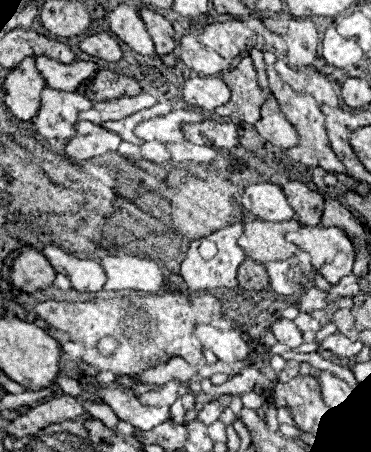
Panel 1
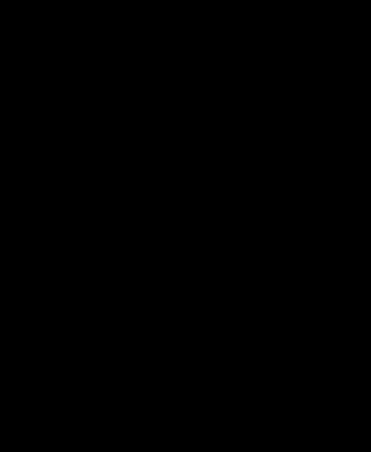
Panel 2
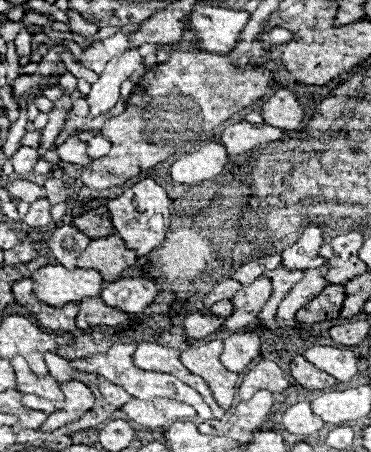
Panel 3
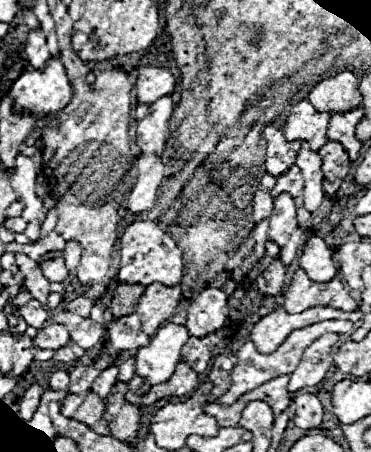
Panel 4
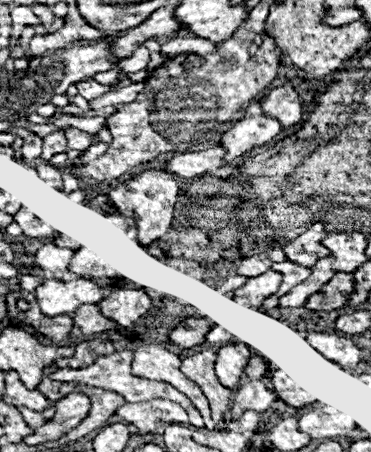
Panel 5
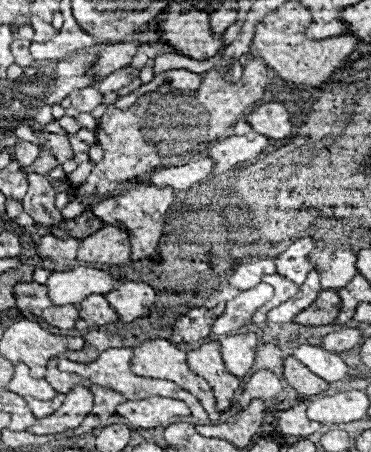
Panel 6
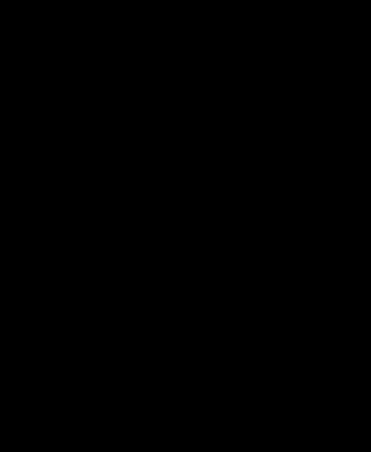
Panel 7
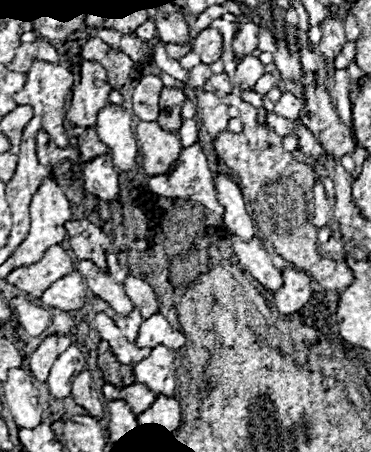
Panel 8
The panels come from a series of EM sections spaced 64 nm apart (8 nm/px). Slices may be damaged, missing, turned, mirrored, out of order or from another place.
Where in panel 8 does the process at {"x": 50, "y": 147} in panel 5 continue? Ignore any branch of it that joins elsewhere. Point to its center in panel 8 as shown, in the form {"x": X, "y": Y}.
{"x": 219, "y": 83}

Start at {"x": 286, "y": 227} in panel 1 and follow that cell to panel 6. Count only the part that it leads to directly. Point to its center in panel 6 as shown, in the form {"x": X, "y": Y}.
{"x": 110, "y": 245}

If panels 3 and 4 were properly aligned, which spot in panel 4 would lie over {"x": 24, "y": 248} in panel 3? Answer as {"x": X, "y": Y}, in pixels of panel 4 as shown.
{"x": 104, "y": 367}

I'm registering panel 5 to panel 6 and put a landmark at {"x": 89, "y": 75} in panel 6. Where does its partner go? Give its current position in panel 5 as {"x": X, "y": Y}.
{"x": 93, "y": 70}

